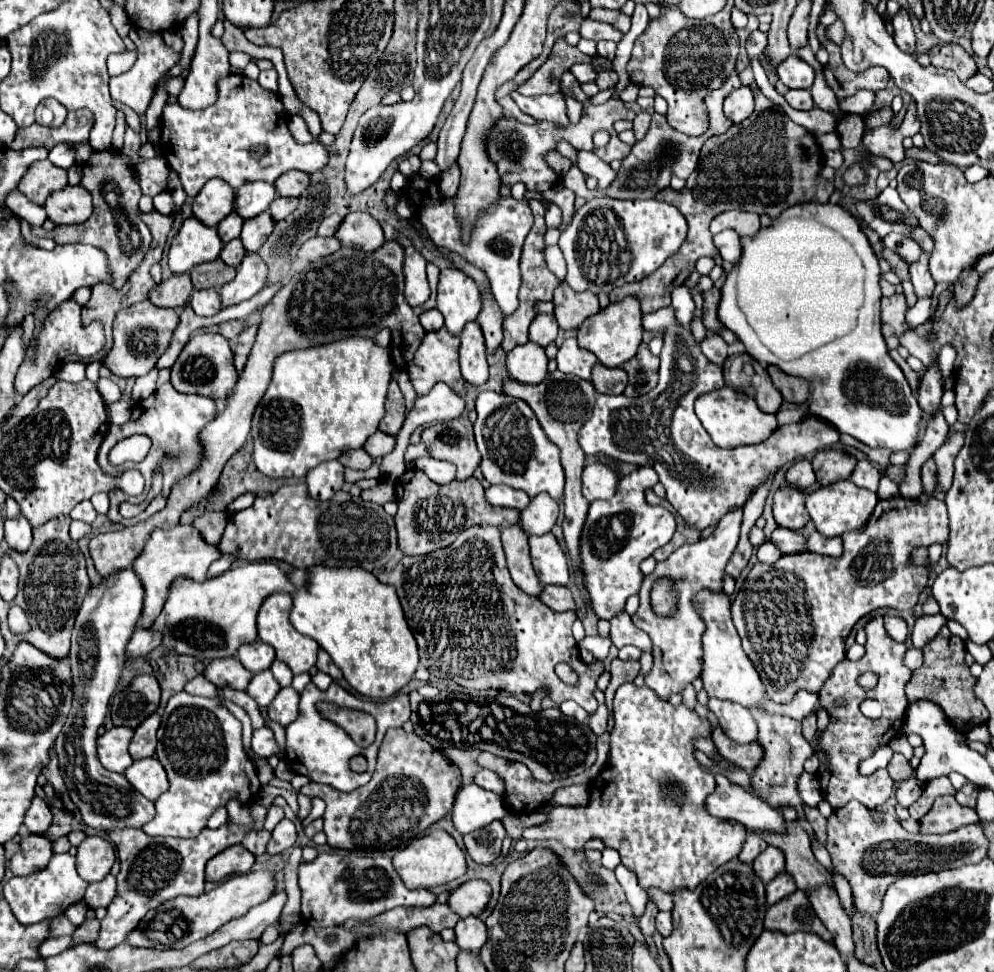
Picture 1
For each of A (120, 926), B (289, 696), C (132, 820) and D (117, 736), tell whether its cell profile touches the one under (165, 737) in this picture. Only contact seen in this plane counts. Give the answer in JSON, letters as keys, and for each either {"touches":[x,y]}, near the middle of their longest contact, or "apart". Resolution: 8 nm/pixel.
{"A":{"touches":[172,836]},"B":"apart","C":{"touches":[152,818]},"D":"apart"}

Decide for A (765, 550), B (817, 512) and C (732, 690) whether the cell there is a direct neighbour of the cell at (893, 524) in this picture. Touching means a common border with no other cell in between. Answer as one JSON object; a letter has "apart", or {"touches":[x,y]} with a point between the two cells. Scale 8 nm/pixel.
{"A":{"touches":[769,564]},"B":{"touches":[866,522]},"C":{"touches":[756,668]}}

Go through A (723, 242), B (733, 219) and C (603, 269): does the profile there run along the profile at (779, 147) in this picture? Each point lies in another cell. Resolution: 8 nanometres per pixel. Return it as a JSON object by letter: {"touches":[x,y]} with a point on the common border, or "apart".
{"A":{"touches":[714,244]},"B":{"touches":[725,211]},"C":{"touches":[671,255]}}

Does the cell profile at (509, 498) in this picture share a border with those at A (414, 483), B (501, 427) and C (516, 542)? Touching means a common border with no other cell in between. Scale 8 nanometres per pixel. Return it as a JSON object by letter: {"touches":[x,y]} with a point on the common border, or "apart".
{"A":{"touches":[498,505]},"B":{"touches":[513,487]},"C":"apart"}

